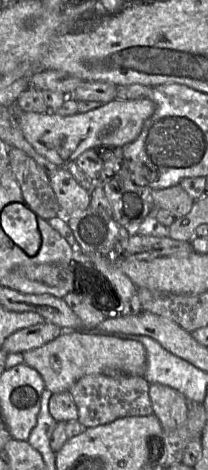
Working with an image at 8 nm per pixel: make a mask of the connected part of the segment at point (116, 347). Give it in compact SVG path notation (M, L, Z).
M64 332L49 343L26 351L24 364L36 370L51 394L69 392L80 378L91 374L107 376L144 376L146 371L146 350L133 340L122 340L113 336L83 332Z

